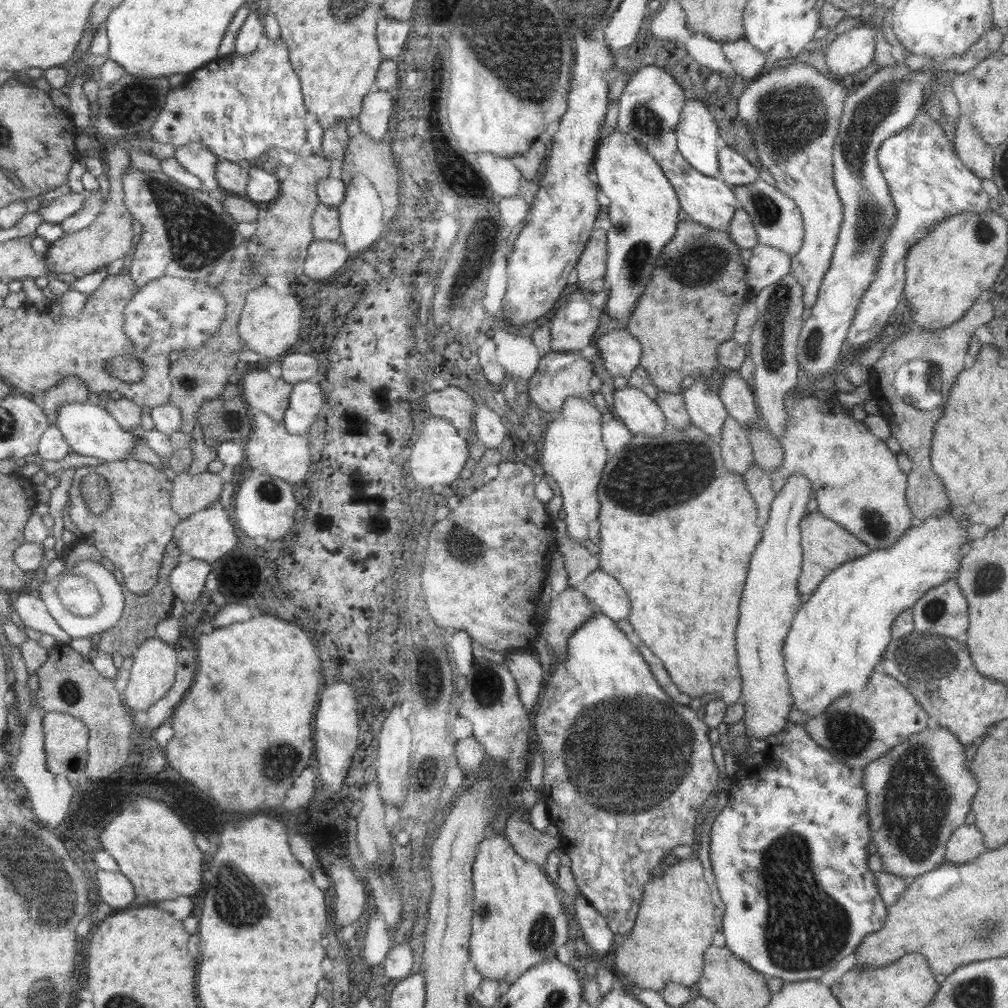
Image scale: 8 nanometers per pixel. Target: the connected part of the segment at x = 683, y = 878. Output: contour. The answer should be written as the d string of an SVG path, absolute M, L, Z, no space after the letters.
M693 854L687 859L679 859L677 863L670 866L663 866L663 874L644 885L634 928L628 935L628 941L616 949L616 958L614 957L620 974L628 982L660 993L668 981L690 988L701 979L703 954L712 945L712 936L718 930L714 921L714 903L710 895L710 887L704 881L703 871L702 861Z

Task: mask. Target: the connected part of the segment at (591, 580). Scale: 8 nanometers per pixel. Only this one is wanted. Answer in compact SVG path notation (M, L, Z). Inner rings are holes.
M597 568L585 580L590 589L584 590L584 594L598 606L600 612L616 622L628 618L631 609L629 596L613 576Z

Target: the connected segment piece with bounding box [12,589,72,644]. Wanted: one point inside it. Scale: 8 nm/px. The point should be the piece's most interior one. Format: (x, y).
(31, 609)

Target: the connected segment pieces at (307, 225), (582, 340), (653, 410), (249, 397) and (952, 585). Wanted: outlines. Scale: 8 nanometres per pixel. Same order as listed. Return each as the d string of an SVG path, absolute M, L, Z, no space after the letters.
M312 153L312 155L306 157L297 156L293 165L289 166L288 176L280 182L280 196L276 197L274 201L271 201L270 204L268 204L268 210L262 213L256 220L258 228L256 228L256 233L253 236L256 236L258 244L266 246L267 250L269 250L260 258L258 273L260 273L262 277L284 276L284 278L288 278L288 282L292 284L292 282L296 280L296 276L301 272L303 262L308 254L308 247L311 242L315 241L311 228L311 220L318 204L320 204L316 186L321 178L329 176L331 161L332 160L328 160L321 154Z
M579 288L560 298L549 326L554 351L581 351L590 345L603 313L589 303L591 293Z
M628 386L615 389L613 413L632 434L642 433L657 437L669 427L664 413L645 392Z
M257 370L243 374L239 386L251 412L263 412L272 420L283 422L293 385L272 377L268 370Z
M955 579L931 588L911 608L915 630L966 642L968 603Z

